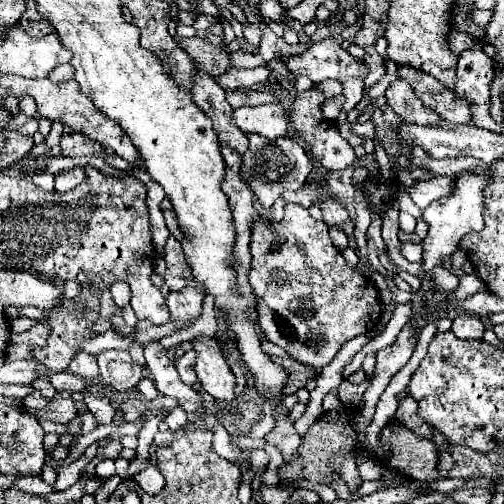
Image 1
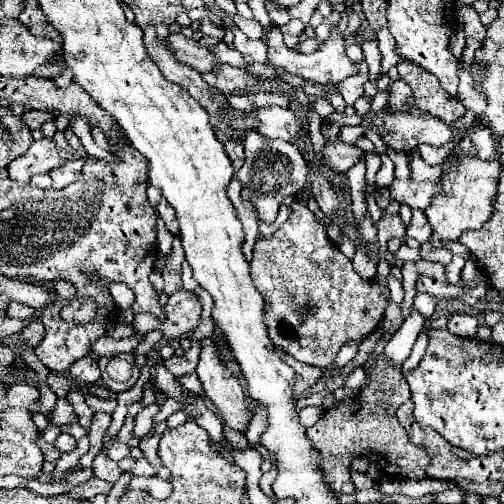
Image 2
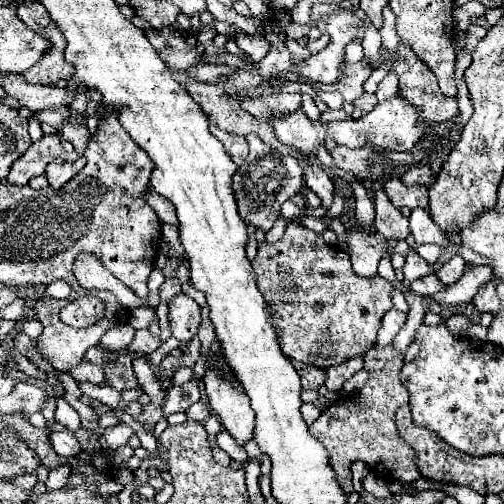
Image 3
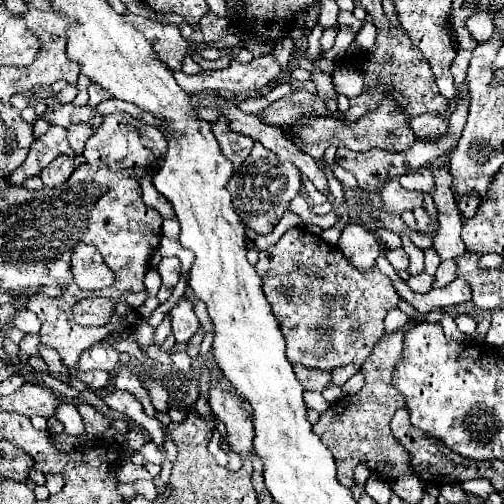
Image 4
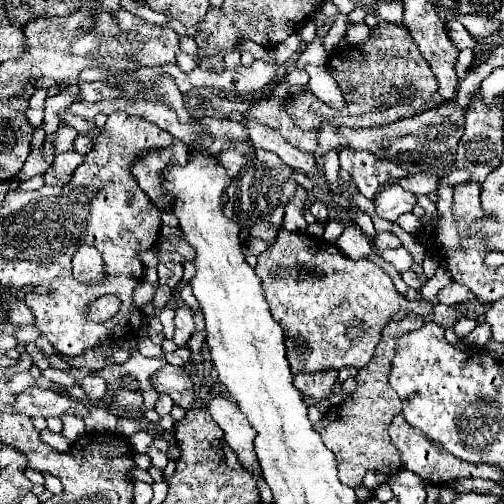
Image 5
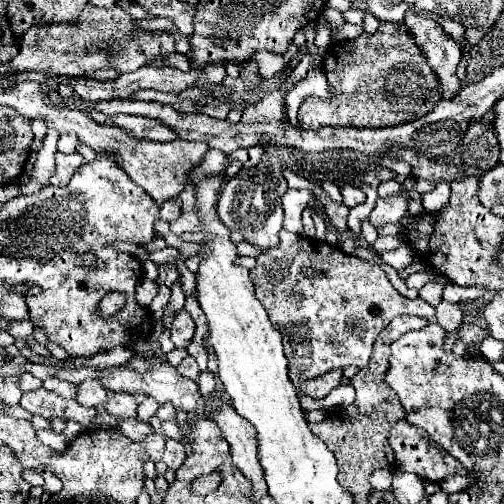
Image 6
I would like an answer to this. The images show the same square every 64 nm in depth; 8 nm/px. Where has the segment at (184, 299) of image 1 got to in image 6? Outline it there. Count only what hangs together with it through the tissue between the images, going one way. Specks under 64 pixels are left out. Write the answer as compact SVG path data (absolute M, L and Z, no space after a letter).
M180 310L172 322L170 340L176 344L176 348L188 348L192 336L194 336L194 320L188 316L188 312Z

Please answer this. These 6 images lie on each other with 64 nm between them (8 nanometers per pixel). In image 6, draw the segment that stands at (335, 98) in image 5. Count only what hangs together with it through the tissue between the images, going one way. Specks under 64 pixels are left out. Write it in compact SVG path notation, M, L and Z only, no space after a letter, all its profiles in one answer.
M310 70L308 76L298 82L286 96L286 114L290 118L290 122L296 120L296 114L298 114L298 108L302 104L304 98L308 96L316 96L318 98L330 98L330 88L328 88L328 82L324 78L324 72L322 70Z

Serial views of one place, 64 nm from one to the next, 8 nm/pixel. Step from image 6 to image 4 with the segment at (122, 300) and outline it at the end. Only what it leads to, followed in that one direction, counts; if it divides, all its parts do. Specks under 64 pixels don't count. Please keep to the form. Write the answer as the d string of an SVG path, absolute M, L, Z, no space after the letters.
M88 298L72 308L76 324L102 326L114 314L114 298Z

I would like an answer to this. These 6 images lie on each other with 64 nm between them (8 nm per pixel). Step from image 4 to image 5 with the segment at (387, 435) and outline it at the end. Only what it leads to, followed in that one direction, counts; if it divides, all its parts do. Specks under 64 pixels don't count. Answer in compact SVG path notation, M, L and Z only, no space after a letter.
M406 314L398 322L392 320L384 328L382 338L374 350L372 360L368 362L368 366L358 370L356 392L354 392L352 400L342 402L338 406L332 406L324 414L324 418L318 424L314 424L314 430L322 436L324 444L336 454L340 482L350 488L354 489L360 486L366 472L370 472L370 470L380 472L384 468L384 464L392 464L392 468L400 468L400 456L390 442L388 426L392 424L392 418L398 412L402 412L402 408L400 408L400 398L396 396L396 392L388 384L388 368L392 366L390 362L394 356L396 340L404 332L410 332L410 330L416 330L422 326L424 326L424 318L420 318L416 314Z

